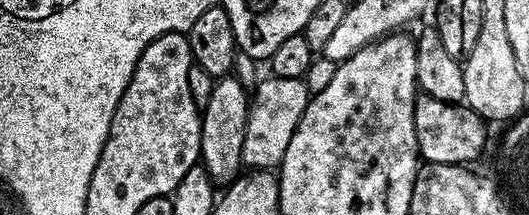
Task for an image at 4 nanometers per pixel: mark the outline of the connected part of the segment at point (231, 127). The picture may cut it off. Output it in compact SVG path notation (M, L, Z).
M236 76L219 79L214 92L210 92L210 104L206 104L200 119L200 156L213 183L234 182L241 173L243 136L247 128L249 103L249 91L244 91L243 84Z

